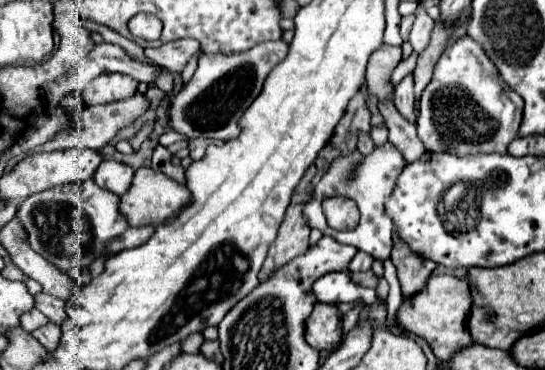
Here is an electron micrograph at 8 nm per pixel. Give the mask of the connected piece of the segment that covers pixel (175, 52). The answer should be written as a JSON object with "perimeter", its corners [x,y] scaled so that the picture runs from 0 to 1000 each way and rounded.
{"perimeter":[[[339,103],[339,108],[325,108],[303,124],[284,124],[284,130],[266,130],[266,151],[284,162],[292,178],[306,184],[310,195],[332,195],[336,178],[343,173],[343,162],[365,141],[365,114]]]}

